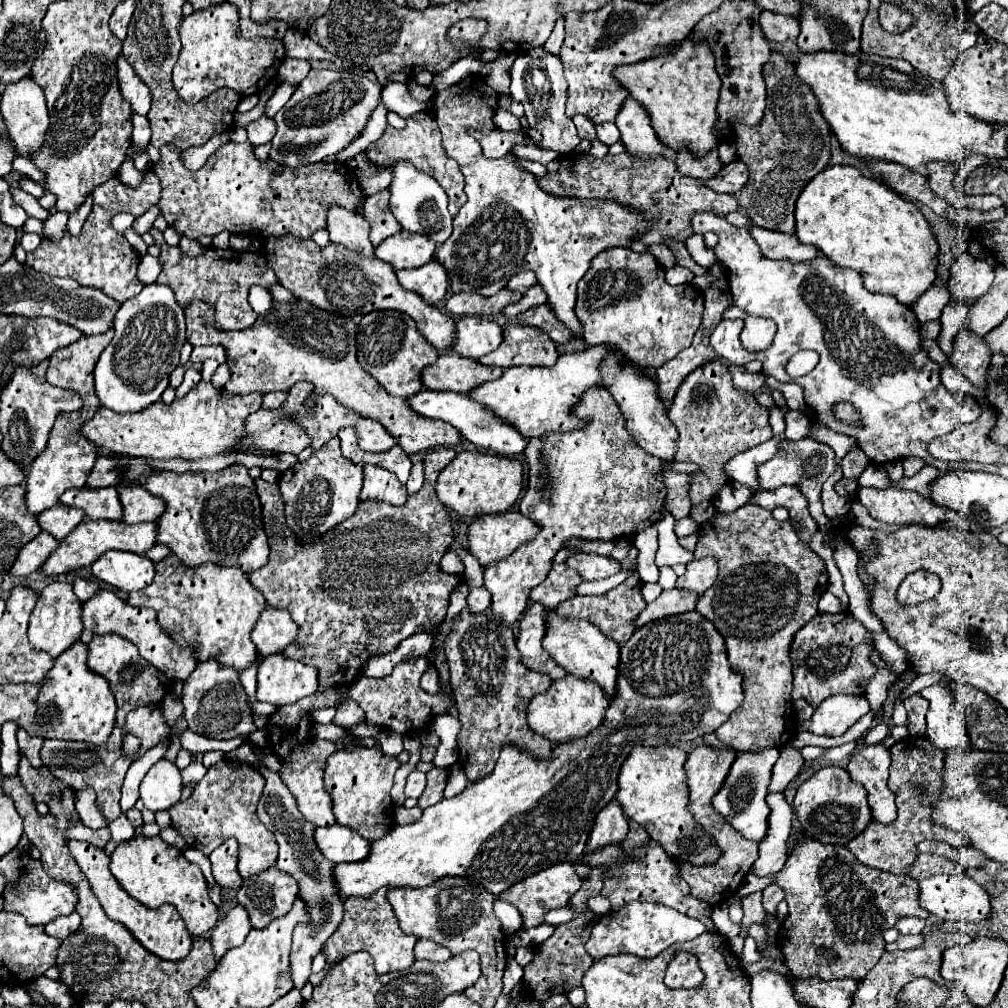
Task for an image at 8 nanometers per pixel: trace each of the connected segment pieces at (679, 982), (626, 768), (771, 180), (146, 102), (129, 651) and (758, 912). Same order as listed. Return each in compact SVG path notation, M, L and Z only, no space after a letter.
M680 952L668 966L664 980L668 988L696 988L702 984L704 972L700 972L694 956Z
M634 746L618 774L616 800L620 802L624 816L638 822L668 854L678 856L678 860L690 860L692 864L708 864L714 862L720 852L716 850L716 846L712 846L708 834L700 830L686 808L688 790L684 762L686 752L676 746Z
M772 52L762 76L768 90L768 106L764 126L752 130L736 126L736 154L748 166L750 178L740 190L738 204L748 214L754 226L794 234L794 204L802 188L830 160L830 126L822 118L816 96L806 82L800 82L792 72L792 62Z
M118 56L116 68L118 68L118 84L124 100L130 104L134 114L146 114L152 104L148 86L144 86L144 82L136 78L136 72L132 70L132 66L128 66L124 56Z
M104 634L104 636L94 636L88 642L88 646L90 646L88 648L88 668L98 672L100 676L104 676L110 682L110 688L116 696L116 704L118 704L116 728L118 730L124 730L128 712L132 712L140 706L158 706L164 700L170 680L166 678L164 672L160 672L152 664L144 662L144 658L140 658L136 646L130 640L124 640L118 634Z
M754 892L754 894L746 896L742 900L742 908L744 908L744 918L742 918L742 932L740 934L746 936L748 926L752 922L758 922L760 924L764 920L764 916L766 916L766 912L762 908L762 892Z

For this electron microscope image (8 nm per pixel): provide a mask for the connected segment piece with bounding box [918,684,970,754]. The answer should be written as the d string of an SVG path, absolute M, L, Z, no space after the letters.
M934 684L930 688L920 690L918 694L930 702L930 710L926 716L926 738L932 742L932 746L942 750L944 754L950 750L968 752L970 740L966 724L960 718L956 698L952 698L952 692L946 686Z

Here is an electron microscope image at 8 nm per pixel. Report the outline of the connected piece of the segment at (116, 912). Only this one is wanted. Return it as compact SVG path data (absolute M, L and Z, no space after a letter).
M68 840L68 848L70 848L70 854L74 856L74 860L78 862L80 870L86 874L86 878L90 882L90 888L92 888L94 896L100 900L100 904L106 910L106 914L112 920L124 924L138 938L138 942L146 950L150 950L152 954L156 954L158 958L168 960L168 962L182 960L190 952L192 936L186 930L184 920L180 918L180 914L176 912L176 908L172 904L164 904L164 906L154 908L154 910L152 908L144 908L112 876L112 872L110 872L110 856L106 854L106 850L100 850L94 844L90 844L90 842L74 842L74 840Z

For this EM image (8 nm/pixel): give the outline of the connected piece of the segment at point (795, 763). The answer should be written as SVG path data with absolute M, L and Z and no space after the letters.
M790 744L780 750L780 758L774 764L772 780L770 780L770 792L784 792L784 788L794 780L794 776L800 772L804 760L798 750L794 750Z

